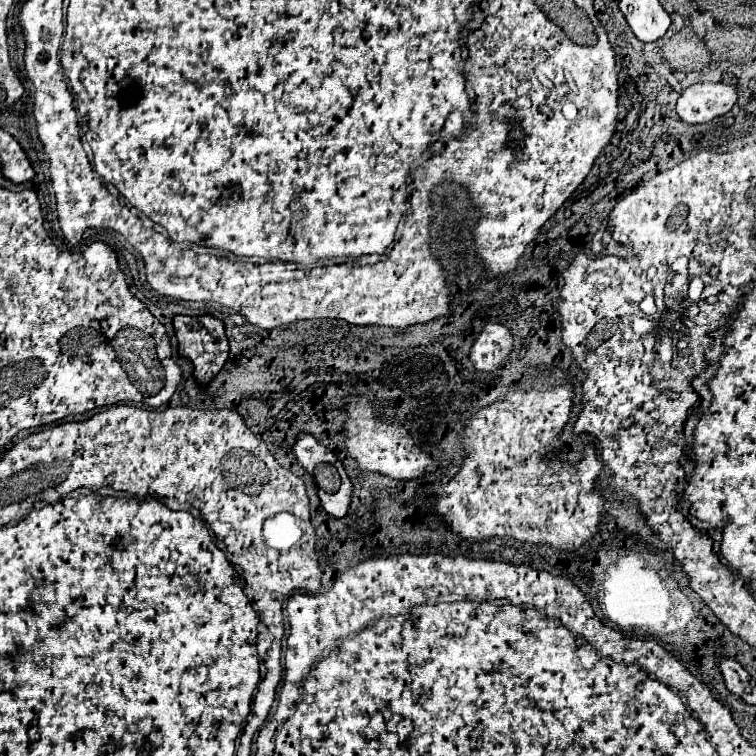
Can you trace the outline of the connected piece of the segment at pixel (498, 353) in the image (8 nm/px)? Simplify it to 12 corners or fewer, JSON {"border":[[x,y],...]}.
{"border":[[486,323],[470,359],[480,371],[496,371],[512,351],[512,333]]}

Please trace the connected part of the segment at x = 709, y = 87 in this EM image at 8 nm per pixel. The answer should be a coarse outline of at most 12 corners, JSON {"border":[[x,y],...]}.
{"border":[[724,83],[690,85],[676,103],[684,123],[708,123],[736,103]]}

